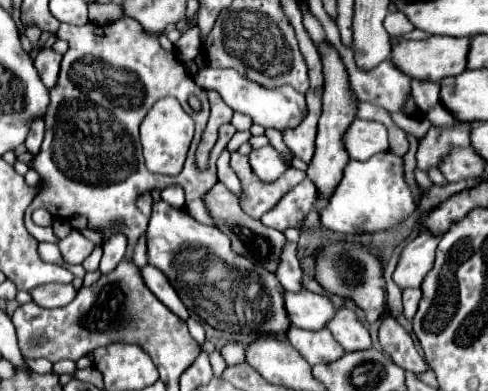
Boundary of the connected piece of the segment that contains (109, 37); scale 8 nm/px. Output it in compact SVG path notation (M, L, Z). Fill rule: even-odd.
M125 18L125 20L115 20L115 24L103 24L103 26L91 24L91 22L83 24L83 26L61 24L57 36L65 38L69 42L69 52L63 56L61 72L59 72L59 80L57 80L55 88L49 90L51 102L45 112L45 140L41 144L39 154L35 154L31 160L31 168L41 176L41 190L39 190L39 196L29 204L29 208L25 212L25 228L29 230L29 234L37 238L37 228L31 220L33 210L47 208L51 212L51 216L55 216L55 218L71 218L77 214L87 216L89 228L95 232L101 232L103 240L107 240L107 236L113 236L115 232L123 232L127 236L129 248L135 248L139 236L147 230L148 226L148 218L144 217L135 206L137 196L145 190L167 188L169 184L183 186L185 198L187 198L185 208L191 212L191 216L199 218L199 222L203 222L203 224L215 224L203 204L203 194L217 182L215 162L237 130L233 124L221 126L221 138L215 144L213 154L211 154L211 166L207 168L207 172L199 172L195 168L195 148L197 148L203 128L209 120L207 92L195 84L195 80L187 74L187 70L181 66L181 62L177 60L175 54L169 54L163 50L163 46L159 44L159 34L145 32L145 28L137 20ZM189 94L199 96L199 100L203 104L201 112L191 110L191 106L187 104ZM165 96L175 96L181 102L183 110L195 120L195 136L190 144L185 166L183 166L181 174L177 174L177 176L159 176L155 172L147 172L147 166L145 166L145 160L141 154L141 144L139 144L139 124L143 120L145 110L149 110L159 98L165 98Z

